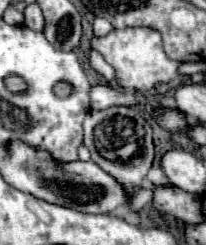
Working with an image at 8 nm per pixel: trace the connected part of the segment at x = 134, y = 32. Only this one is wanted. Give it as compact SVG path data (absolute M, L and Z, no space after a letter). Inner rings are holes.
M124 28L124 30L112 30L110 34L102 38L92 38L92 48L98 50L104 60L116 70L116 82L118 86L126 90L138 90L148 92L156 84L170 82L178 76L180 62L170 60L162 50L162 38L158 30L154 28Z

